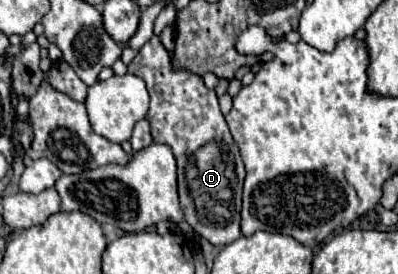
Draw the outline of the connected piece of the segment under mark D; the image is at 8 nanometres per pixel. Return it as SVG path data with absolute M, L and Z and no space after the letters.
M153 35L129 63L129 73L147 83L151 97L147 119L151 123L153 139L167 143L177 159L179 201L185 221L213 245L227 245L241 237L239 213L245 167L239 147L229 133L215 91L207 89L203 79L189 69L173 69L171 61L171 51Z

